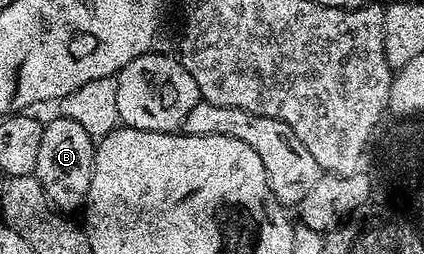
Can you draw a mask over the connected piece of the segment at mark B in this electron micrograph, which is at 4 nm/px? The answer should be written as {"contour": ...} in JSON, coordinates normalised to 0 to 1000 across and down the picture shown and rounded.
{"contour":[[[144,461],[125,465],[104,484],[83,697],[134,831],[186,835],[208,795],[212,697],[226,614],[222,551],[179,476]]]}

